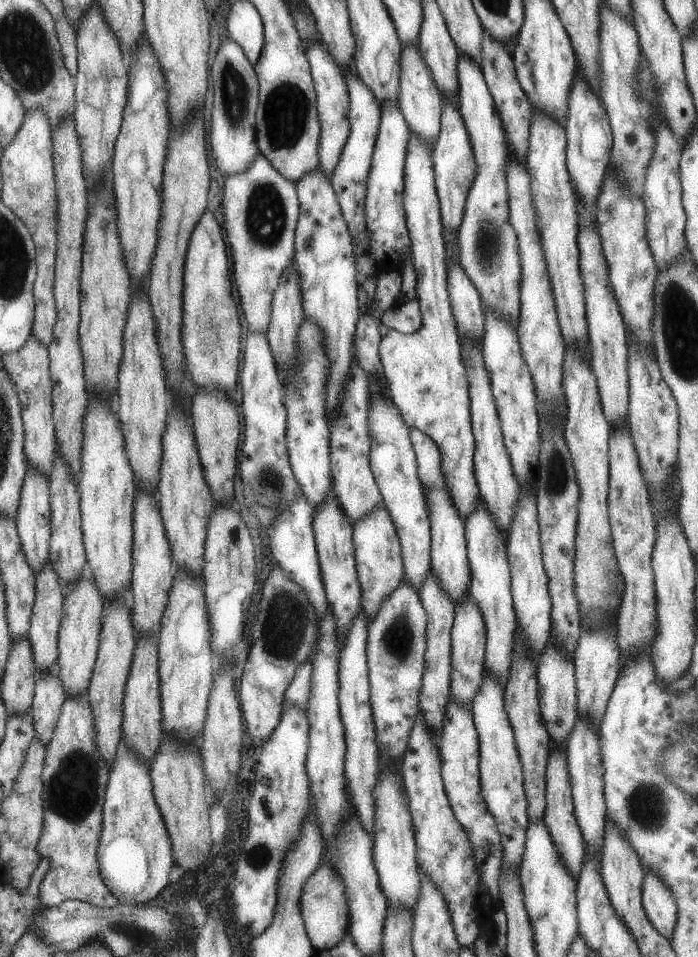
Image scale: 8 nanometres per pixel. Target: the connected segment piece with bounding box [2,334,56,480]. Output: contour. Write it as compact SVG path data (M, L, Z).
M30 335L27 341L25 341L24 346L16 350L13 353L5 353L2 358L3 362L3 368L5 369L5 372L8 374L8 377L11 379L11 381L16 385L16 391L17 394L19 395L19 401L20 405L23 407L23 425L24 425L24 455L27 458L27 462L29 465L32 467L35 467L36 469L39 469L41 473L43 473L45 476L48 476L50 474L50 470L52 469L52 462L54 459L54 453L56 452L56 440L55 440L55 433L54 433L54 422L52 419L52 406L51 406L51 395L52 395L52 382L49 376L49 371L48 371L48 349L45 348L42 343L36 339L35 337Z

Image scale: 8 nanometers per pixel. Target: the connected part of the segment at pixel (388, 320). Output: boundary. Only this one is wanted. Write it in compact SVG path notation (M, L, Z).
M417 297L402 303L397 298L391 307L381 313L380 322L388 330L395 329L400 333L411 334L417 330L421 322Z

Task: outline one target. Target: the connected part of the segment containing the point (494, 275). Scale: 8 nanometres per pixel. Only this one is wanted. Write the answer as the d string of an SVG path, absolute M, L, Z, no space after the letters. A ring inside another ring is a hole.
M462 54L458 55L456 64L458 78L458 111L461 114L470 145L473 151L476 170L471 186L468 188L462 219L456 230L456 244L458 245L458 263L465 274L473 282L480 296L480 302L487 313L493 313L501 321L509 323L510 327L517 328L519 308L519 285L521 278L521 265L518 253L517 239L513 227L508 221L508 196L505 178L506 140L501 126L500 118L495 109L491 94L489 94L482 72L472 60Z

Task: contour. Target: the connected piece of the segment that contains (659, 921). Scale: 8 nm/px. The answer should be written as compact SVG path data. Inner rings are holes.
M643 869L640 899L647 920L662 937L671 938L678 908L668 886L649 869Z

